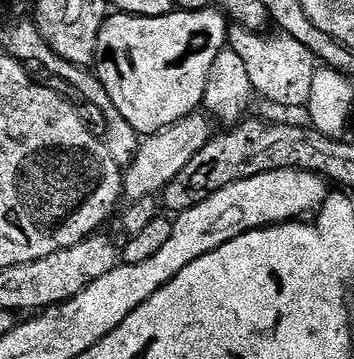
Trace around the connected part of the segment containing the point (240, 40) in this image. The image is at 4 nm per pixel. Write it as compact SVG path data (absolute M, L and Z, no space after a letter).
M232 24L227 27L227 47L243 59L248 78L251 79L257 95L263 95L268 101L282 108L303 109L309 102L318 61L308 46L301 45L286 33L275 33L267 35L266 32Z

